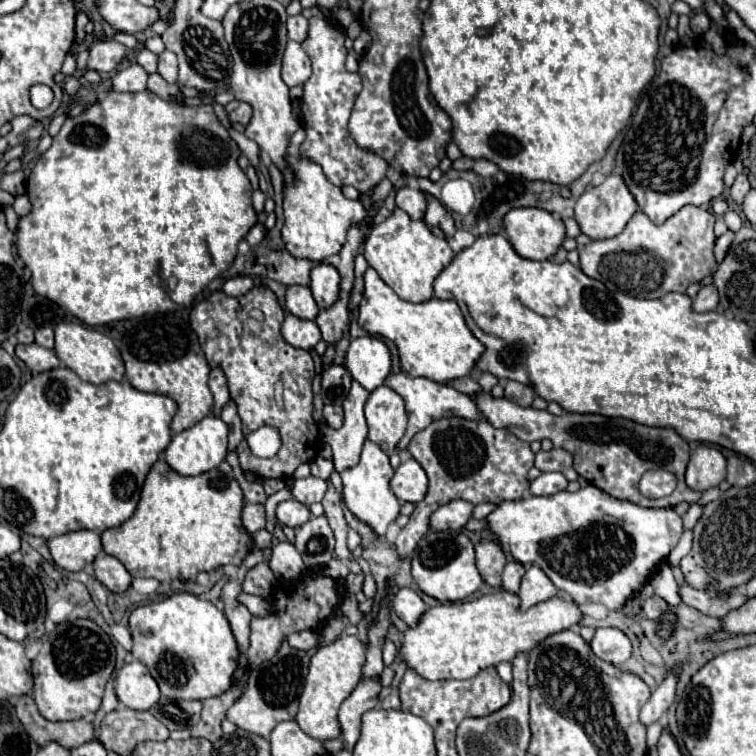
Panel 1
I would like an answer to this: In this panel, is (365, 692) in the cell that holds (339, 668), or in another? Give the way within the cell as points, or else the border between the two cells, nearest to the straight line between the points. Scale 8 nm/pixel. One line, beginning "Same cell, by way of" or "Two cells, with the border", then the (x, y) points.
Two cells, with the border (341, 737), (342, 729), (338, 720), (340, 706), (356, 689), (356, 686), (358, 686), (363, 677)

